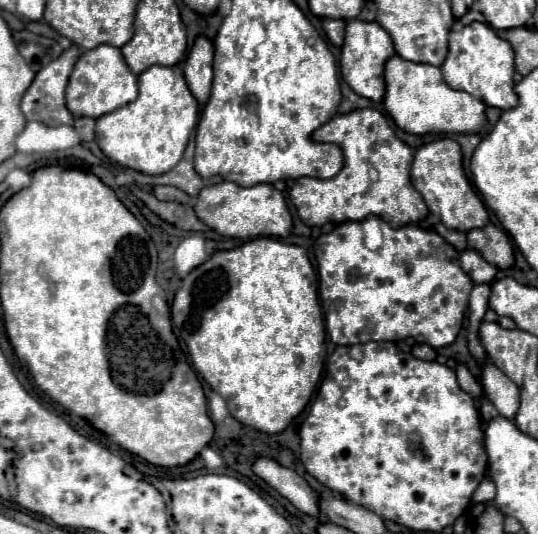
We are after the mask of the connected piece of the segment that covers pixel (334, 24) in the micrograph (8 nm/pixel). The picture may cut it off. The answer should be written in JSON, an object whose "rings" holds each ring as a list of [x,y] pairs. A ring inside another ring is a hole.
{"rings":[[[323,20],[323,30],[327,34],[327,38],[335,44],[341,46],[343,44],[343,34],[345,34],[345,20]]]}

